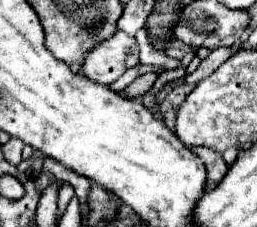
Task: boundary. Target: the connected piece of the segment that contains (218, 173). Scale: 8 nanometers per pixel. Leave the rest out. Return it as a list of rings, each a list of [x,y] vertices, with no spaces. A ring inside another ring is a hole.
[[[191,148],[191,150],[203,160],[203,164],[207,168],[207,184],[205,184],[205,190],[209,192],[209,190],[213,190],[219,184],[219,180],[227,172],[227,164],[223,162],[221,154],[215,154],[213,150],[207,150],[207,148]]]

